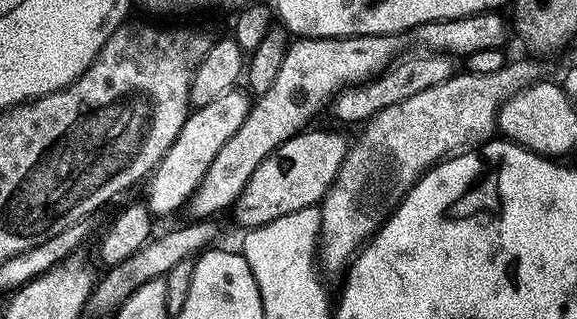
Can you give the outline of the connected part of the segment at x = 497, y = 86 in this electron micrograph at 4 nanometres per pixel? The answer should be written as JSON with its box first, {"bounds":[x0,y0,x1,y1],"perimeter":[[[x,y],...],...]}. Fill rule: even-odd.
{"bounds":[318,57,539,271],"perimeter":[[[533,57],[518,58],[507,61],[496,72],[454,72],[450,78],[434,87],[425,88],[414,96],[391,104],[382,111],[376,112],[364,122],[362,135],[353,139],[346,151],[344,164],[330,186],[329,192],[320,203],[322,227],[318,233],[318,253],[323,271],[345,271],[358,251],[373,238],[374,233],[386,222],[387,218],[402,199],[417,183],[426,171],[431,170],[443,158],[457,154],[467,148],[473,148],[487,140],[493,139],[498,124],[498,110],[518,90],[539,81],[538,66]]]}

